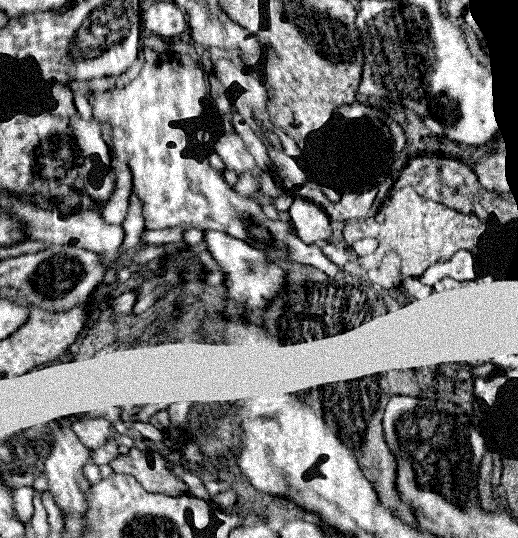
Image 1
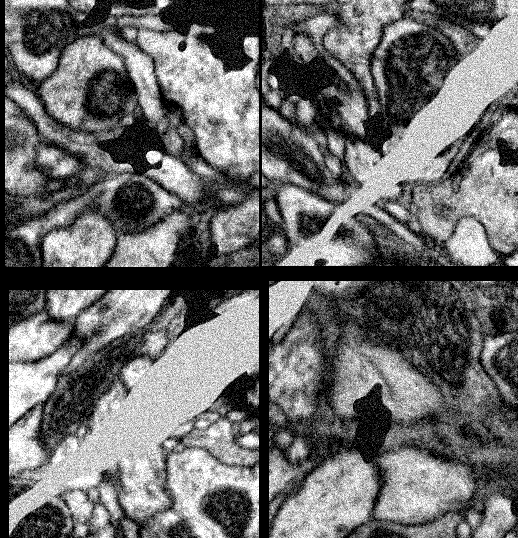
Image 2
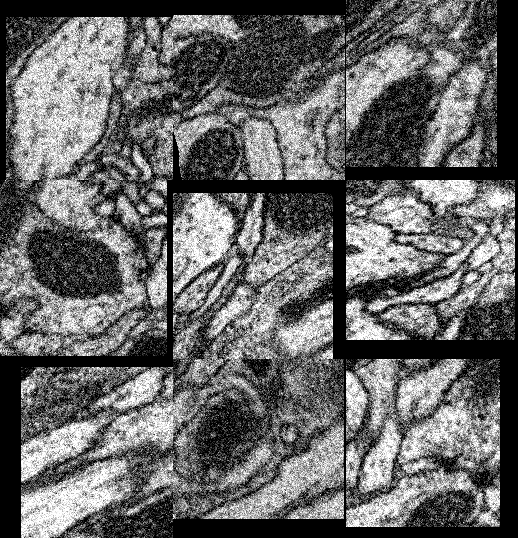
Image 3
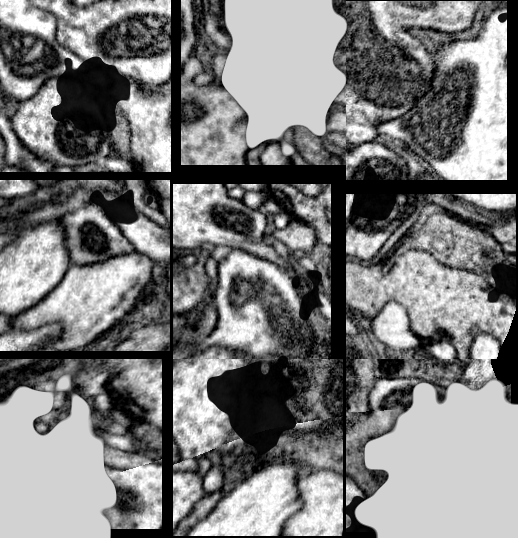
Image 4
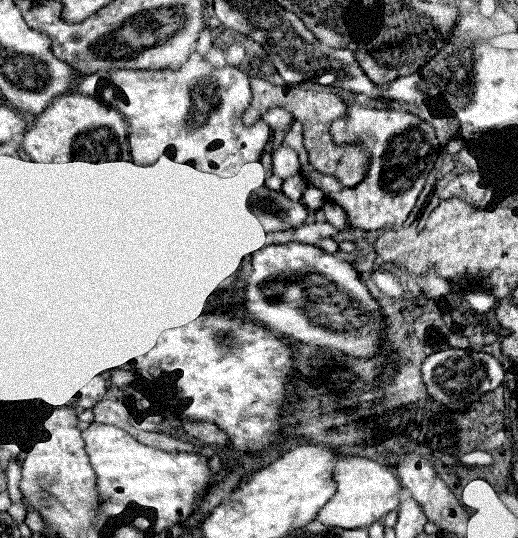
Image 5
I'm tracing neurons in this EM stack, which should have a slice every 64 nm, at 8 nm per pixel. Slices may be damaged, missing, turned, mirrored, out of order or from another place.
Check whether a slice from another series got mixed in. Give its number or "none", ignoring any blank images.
3

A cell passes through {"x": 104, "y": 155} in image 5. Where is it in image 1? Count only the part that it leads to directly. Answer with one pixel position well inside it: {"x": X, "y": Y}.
{"x": 30, "y": 152}

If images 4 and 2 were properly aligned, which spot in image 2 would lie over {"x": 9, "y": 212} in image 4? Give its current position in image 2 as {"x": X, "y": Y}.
{"x": 54, "y": 194}

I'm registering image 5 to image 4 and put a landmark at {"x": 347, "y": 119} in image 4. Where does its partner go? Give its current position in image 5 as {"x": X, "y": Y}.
{"x": 368, "y": 86}

